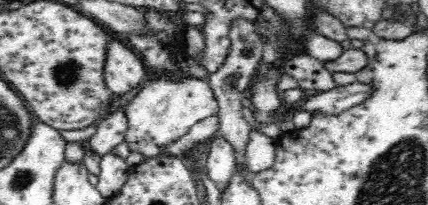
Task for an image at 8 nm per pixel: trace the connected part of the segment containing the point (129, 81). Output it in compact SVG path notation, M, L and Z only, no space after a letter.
M112 37L107 41L103 79L111 93L124 95L136 88L148 72L142 57Z

